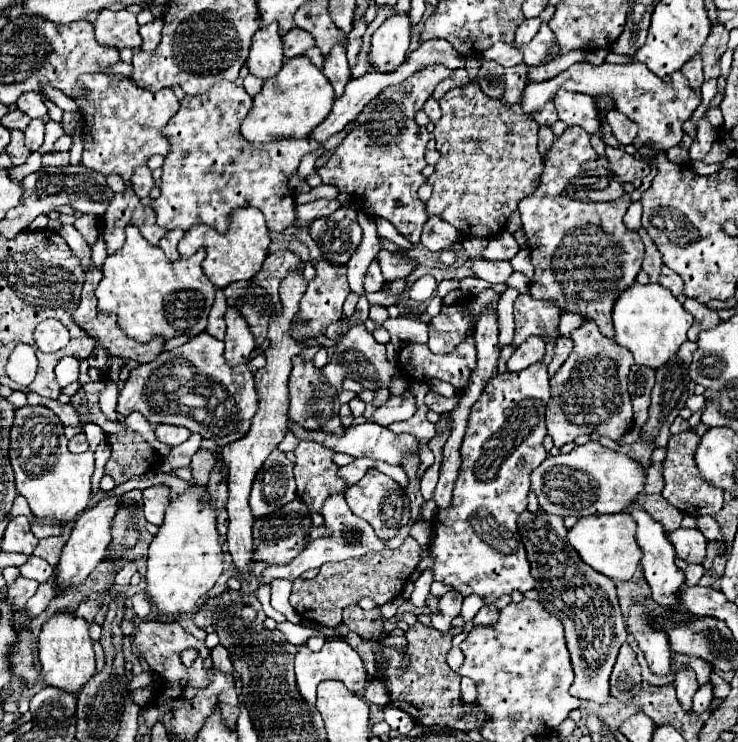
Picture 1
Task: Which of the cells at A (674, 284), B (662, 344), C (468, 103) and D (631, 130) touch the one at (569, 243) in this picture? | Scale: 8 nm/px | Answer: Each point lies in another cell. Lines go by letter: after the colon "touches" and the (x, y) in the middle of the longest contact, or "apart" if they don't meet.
A: apart
B: touches (613, 306)
C: touches (525, 197)
D: apart

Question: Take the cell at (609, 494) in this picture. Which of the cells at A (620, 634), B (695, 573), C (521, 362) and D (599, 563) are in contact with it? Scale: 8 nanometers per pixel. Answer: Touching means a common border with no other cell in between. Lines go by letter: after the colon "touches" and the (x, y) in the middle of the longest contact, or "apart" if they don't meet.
A: touches (550, 513)
B: apart
C: apart
D: touches (603, 513)

